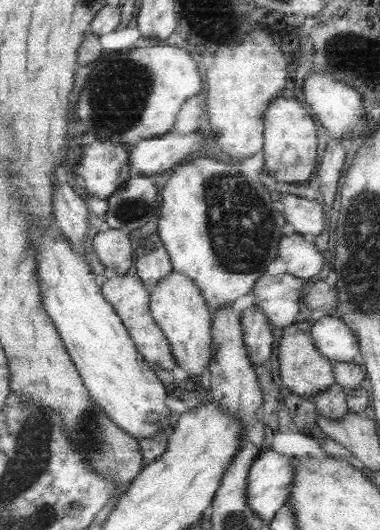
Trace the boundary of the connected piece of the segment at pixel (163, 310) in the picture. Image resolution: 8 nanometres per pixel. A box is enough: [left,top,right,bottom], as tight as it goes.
[150,271,213,379]

